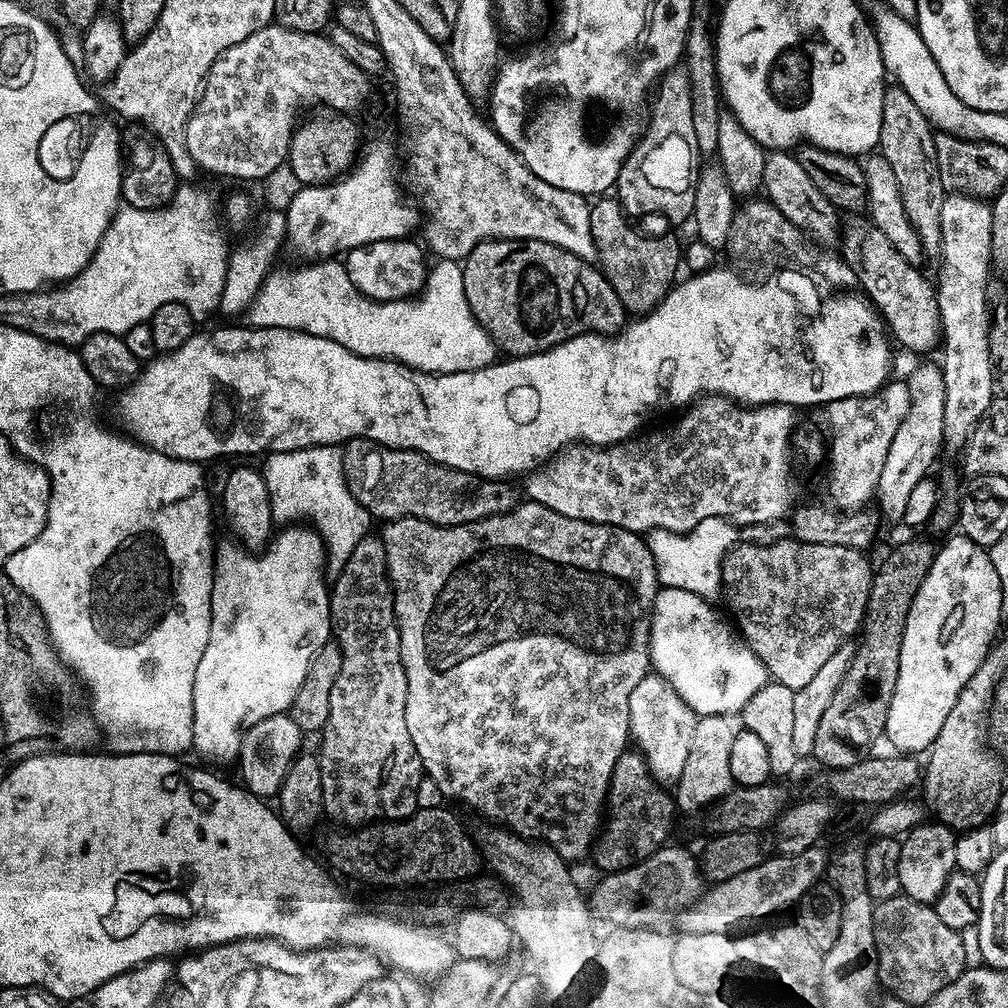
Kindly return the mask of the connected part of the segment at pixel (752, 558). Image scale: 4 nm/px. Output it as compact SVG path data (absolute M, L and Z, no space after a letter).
M789 538L789 540L776 540L773 544L744 544L744 542L740 542L725 556L723 564L720 565L720 583L723 595L725 597L728 595L728 604L732 607L733 614L736 615L735 627L750 646L750 650L754 650L756 657L766 666L769 677L775 683L790 686L794 690L806 686L806 682L810 682L810 678L814 678L814 674L818 674L818 670L822 670L826 658L830 658L830 654L834 654L841 644L849 639L848 635L852 631L853 635L863 625L864 611L870 598L874 575L873 565L868 565L868 560L864 555L865 553L861 549L851 548L845 544L815 544Z

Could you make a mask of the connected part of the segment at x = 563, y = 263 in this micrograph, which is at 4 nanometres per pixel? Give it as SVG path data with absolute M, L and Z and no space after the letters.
M483 240L462 261L464 269L464 289L466 290L466 302L470 302L470 310L474 318L486 330L486 334L496 343L497 349L509 357L533 356L536 352L545 352L546 349L561 344L570 336L580 336L584 332L599 332L602 336L610 336L620 331L626 323L626 313L618 294L614 294L614 286L610 286L604 273L595 263L578 258L570 254L570 250L562 250L550 242L541 240Z

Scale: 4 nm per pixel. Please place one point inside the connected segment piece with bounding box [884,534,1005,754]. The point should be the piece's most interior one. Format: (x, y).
(952, 625)

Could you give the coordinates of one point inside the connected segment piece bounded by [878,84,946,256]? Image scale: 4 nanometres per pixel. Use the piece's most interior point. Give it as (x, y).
(907, 140)

